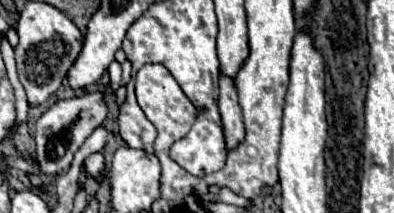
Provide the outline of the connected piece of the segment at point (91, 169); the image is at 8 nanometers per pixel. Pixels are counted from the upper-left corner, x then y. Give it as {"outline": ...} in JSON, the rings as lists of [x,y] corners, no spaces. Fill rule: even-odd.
{"outline":[[[100,151],[88,155],[88,157],[84,159],[84,169],[86,169],[86,175],[88,175],[88,177],[102,179],[104,169],[106,169],[106,159],[104,159],[104,155],[102,155]]]}

